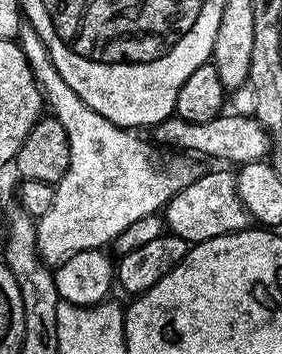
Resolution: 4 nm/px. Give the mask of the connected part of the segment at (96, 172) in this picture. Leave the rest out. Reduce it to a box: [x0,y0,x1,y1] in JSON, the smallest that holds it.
[16,24,199,264]

